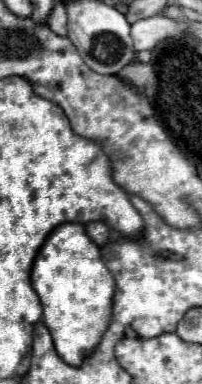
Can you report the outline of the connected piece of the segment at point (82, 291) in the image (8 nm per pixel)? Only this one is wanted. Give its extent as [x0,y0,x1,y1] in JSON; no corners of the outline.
[32,224,114,366]

